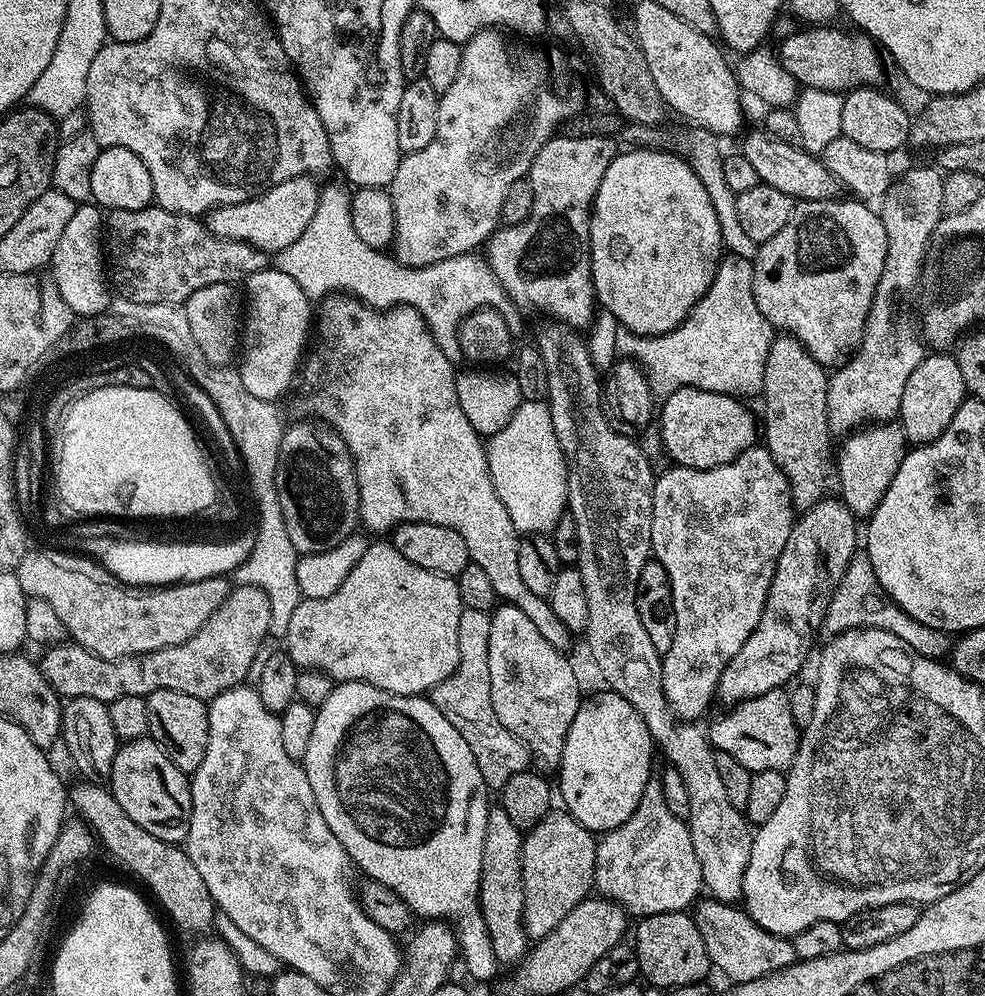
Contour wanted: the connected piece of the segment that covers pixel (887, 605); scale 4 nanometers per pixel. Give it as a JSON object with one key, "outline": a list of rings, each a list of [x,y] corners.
{"outline":[[[857,554],[850,562],[850,566],[846,570],[846,574],[842,576],[840,581],[835,585],[836,588],[832,592],[832,597],[828,600],[828,609],[823,609],[822,624],[824,620],[825,637],[831,638],[842,634],[846,630],[854,630],[855,628],[877,628],[878,630],[886,630],[890,634],[894,634],[894,638],[902,638],[902,642],[906,642],[906,646],[913,648],[918,654],[940,658],[949,651],[950,640],[945,633],[934,630],[930,626],[922,626],[922,622],[918,622],[914,618],[910,618],[910,614],[906,614],[897,606],[892,599],[882,590],[882,586],[878,582],[878,578],[874,574],[874,566],[870,566],[867,555]]]}

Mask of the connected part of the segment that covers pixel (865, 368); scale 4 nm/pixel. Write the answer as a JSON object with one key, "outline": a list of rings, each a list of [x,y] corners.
{"outline":[[[935,166],[908,168],[893,179],[887,194],[879,201],[880,221],[882,226],[886,226],[888,239],[886,266],[856,355],[847,364],[837,367],[828,381],[826,406],[828,425],[833,433],[851,434],[869,424],[895,421],[900,415],[906,382],[910,374],[914,374],[914,366],[925,358],[926,344],[921,329],[903,304],[907,302],[908,295],[922,284],[928,243],[944,212],[944,178],[945,173]]]}

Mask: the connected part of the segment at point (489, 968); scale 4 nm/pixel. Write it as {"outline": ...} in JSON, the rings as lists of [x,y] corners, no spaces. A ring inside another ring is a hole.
{"outline":[[[357,680],[340,682],[333,687],[330,698],[322,702],[316,709],[314,734],[310,738],[310,747],[303,758],[306,778],[310,778],[310,790],[314,790],[314,802],[318,802],[318,810],[322,810],[322,818],[326,818],[326,826],[352,859],[353,865],[365,872],[369,881],[384,883],[398,894],[409,910],[420,918],[450,922],[456,930],[456,943],[462,963],[466,966],[469,977],[476,980],[492,980],[496,976],[498,961],[494,954],[494,946],[490,943],[490,933],[486,931],[486,922],[480,913],[480,871],[482,870],[482,848],[485,841],[486,822],[490,809],[490,790],[484,785],[482,770],[478,770],[478,762],[474,762],[474,754],[470,754],[470,746],[466,746],[466,738],[446,722],[446,714],[434,706],[431,699],[419,696],[392,696],[386,690],[376,688],[372,684],[363,684]]]}

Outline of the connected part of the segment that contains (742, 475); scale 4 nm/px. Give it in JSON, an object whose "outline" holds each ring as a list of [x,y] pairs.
{"outline":[[[750,447],[738,454],[738,458],[722,466],[672,466],[669,469],[661,476],[659,473],[652,485],[650,522],[652,556],[666,570],[670,590],[674,594],[674,642],[670,642],[670,650],[662,654],[662,690],[677,720],[692,722],[697,719],[699,712],[711,706],[712,700],[714,704],[722,670],[726,670],[730,658],[742,650],[746,638],[754,634],[770,594],[770,582],[774,582],[778,558],[782,558],[786,538],[790,538],[798,512],[792,507],[786,474],[778,462],[774,462],[767,447]]]}

